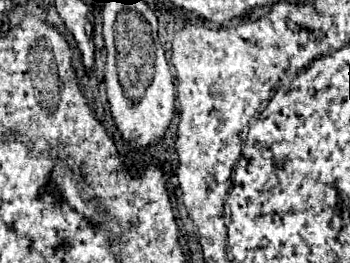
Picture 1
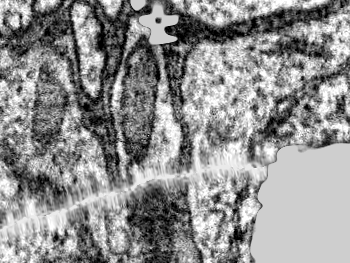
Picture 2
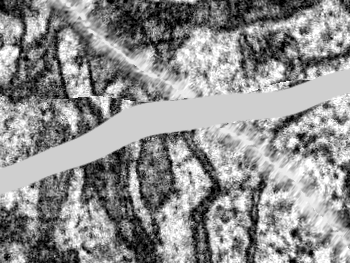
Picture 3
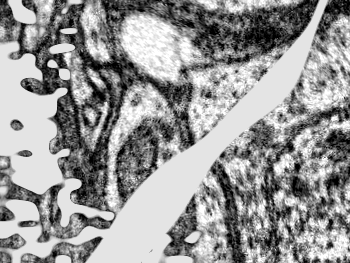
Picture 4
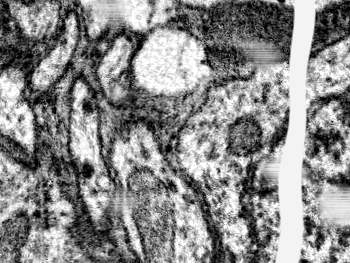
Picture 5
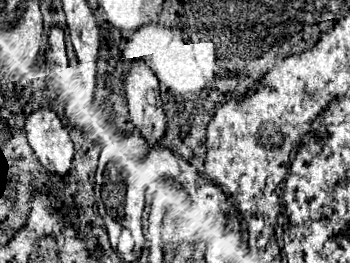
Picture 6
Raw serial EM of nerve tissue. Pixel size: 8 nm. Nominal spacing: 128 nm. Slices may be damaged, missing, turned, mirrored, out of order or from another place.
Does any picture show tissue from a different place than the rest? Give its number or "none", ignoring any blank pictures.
none

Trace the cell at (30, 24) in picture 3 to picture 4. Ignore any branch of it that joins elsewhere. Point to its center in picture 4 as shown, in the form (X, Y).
(41, 3)

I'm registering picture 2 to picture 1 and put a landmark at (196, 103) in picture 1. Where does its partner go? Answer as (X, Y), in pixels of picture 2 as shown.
(200, 110)

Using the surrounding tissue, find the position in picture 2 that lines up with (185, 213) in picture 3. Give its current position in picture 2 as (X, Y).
(174, 198)

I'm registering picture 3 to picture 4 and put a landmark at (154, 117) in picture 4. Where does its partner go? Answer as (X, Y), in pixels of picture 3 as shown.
(165, 156)

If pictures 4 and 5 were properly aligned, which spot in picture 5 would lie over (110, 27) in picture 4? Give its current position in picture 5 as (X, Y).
(134, 48)

